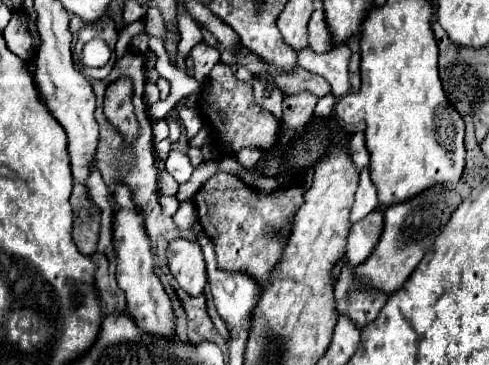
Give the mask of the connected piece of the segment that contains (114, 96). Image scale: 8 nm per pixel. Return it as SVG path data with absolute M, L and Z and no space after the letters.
M122 77L116 83L112 83L106 89L104 97L104 115L116 129L126 137L132 139L138 133L138 123L134 117L134 107L132 107L132 83Z

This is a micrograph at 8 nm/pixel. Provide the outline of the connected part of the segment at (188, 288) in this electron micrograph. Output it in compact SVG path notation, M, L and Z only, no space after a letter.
M174 239L166 247L168 269L188 295L200 295L206 285L206 263L198 241Z

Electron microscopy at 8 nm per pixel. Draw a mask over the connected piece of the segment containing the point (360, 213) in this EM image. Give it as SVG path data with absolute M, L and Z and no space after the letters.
M364 169L364 171L362 171L362 175L360 175L358 191L356 191L356 201L354 201L352 211L350 211L350 223L354 225L356 221L364 219L364 217L366 217L368 213L372 213L376 207L378 207L376 187L374 187L374 183L370 181L368 169Z

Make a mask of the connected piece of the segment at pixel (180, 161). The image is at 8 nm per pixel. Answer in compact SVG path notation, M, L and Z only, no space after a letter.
M172 149L172 151L170 151L170 157L168 157L168 161L166 161L166 171L168 171L178 183L186 183L186 181L190 179L190 175L192 175L194 167L190 165L188 155Z

